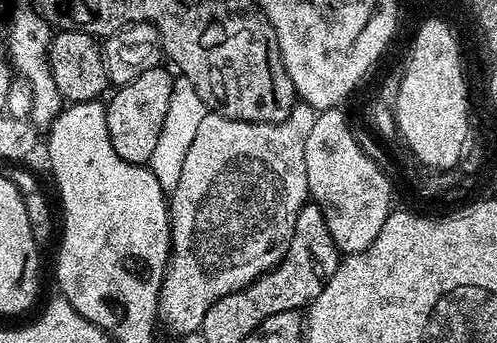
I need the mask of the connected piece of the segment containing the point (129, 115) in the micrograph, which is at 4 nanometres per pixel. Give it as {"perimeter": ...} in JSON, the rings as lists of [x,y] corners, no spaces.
{"perimeter":[[[163,64],[155,65],[150,71],[142,71],[138,79],[119,86],[116,94],[106,101],[106,127],[110,131],[110,143],[114,143],[114,151],[126,159],[126,163],[148,165],[154,147],[157,146],[158,135],[162,132],[166,111],[169,110],[173,74],[164,70]]]}

